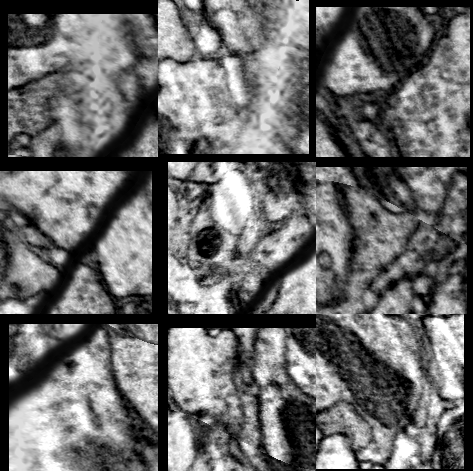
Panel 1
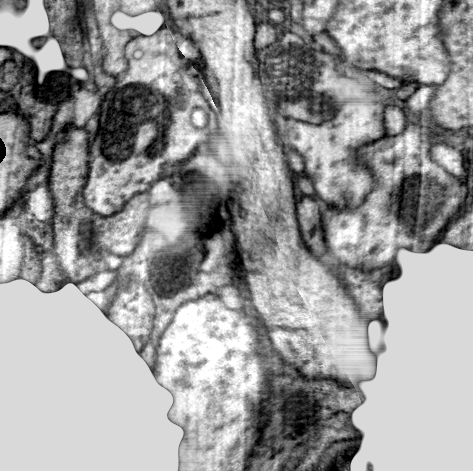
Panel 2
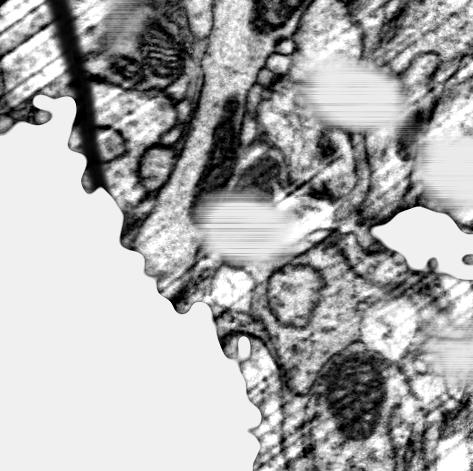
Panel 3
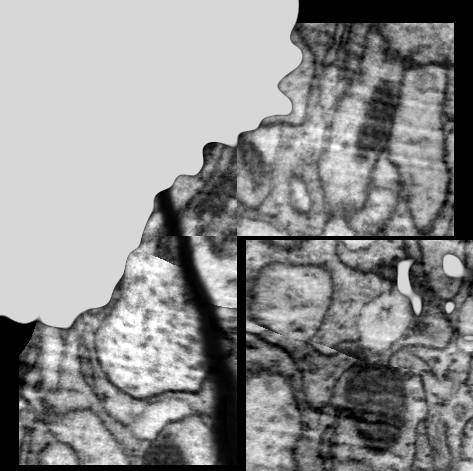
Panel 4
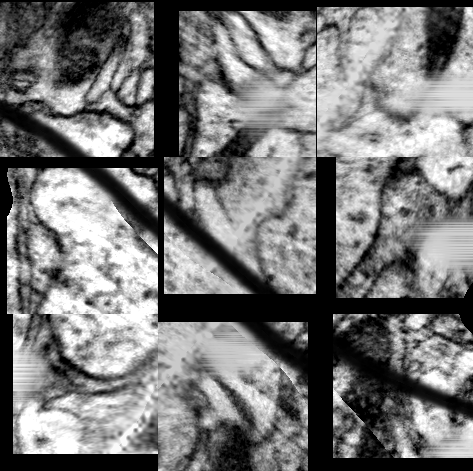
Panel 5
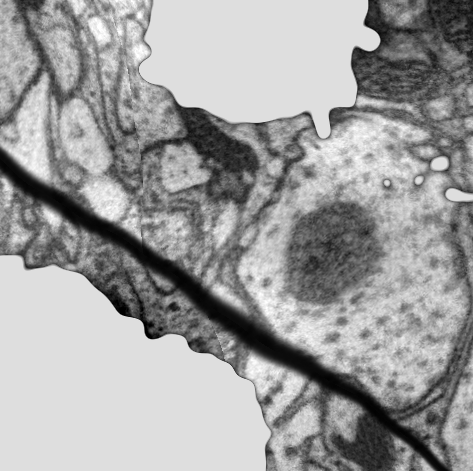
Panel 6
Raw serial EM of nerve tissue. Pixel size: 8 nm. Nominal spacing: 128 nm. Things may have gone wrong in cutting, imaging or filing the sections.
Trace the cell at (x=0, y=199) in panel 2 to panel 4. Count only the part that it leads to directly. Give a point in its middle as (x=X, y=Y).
(x=416, y=143)

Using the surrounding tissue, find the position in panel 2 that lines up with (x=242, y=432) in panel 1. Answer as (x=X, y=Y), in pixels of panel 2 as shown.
(x=30, y=255)

